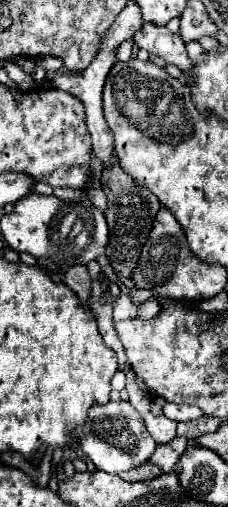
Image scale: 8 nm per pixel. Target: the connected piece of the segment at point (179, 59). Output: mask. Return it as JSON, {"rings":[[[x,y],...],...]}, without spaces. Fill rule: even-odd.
{"rings":[[[145,23],[141,31],[137,31],[133,41],[139,49],[147,49],[149,53],[163,57],[167,63],[177,65],[185,75],[191,73],[193,65],[185,51],[185,43],[177,33],[171,33],[167,27],[155,27],[151,23]]]}

